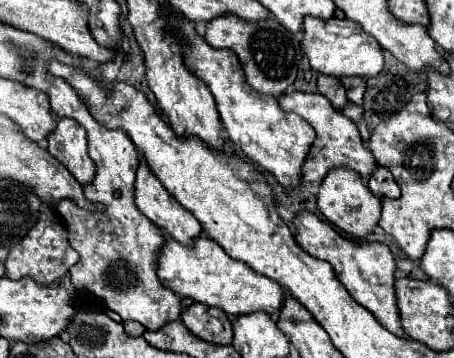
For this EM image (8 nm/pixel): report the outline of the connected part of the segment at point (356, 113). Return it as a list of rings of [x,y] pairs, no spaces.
[[[347,103],[347,105],[345,105],[345,109],[343,109],[343,115],[345,115],[345,117],[349,117],[351,121],[355,121],[355,125],[357,125],[357,127],[359,127],[359,131],[361,131],[363,141],[367,141],[369,131],[367,131],[367,127],[365,127],[363,107],[359,107],[359,105],[355,105],[355,103]]]

